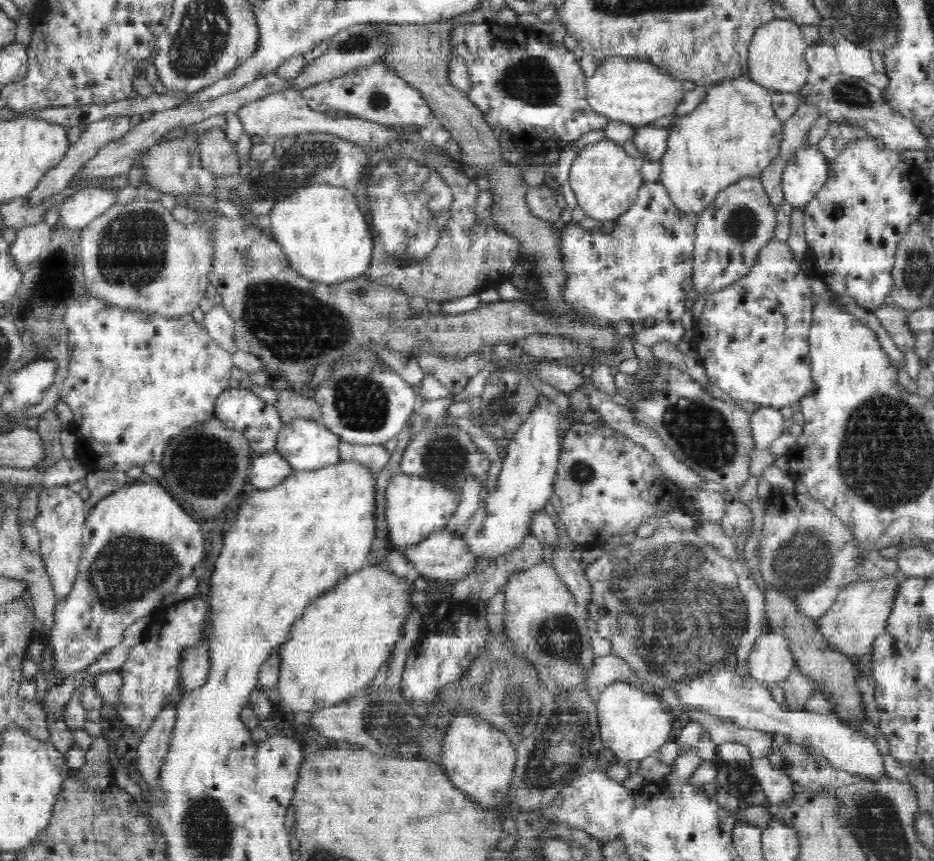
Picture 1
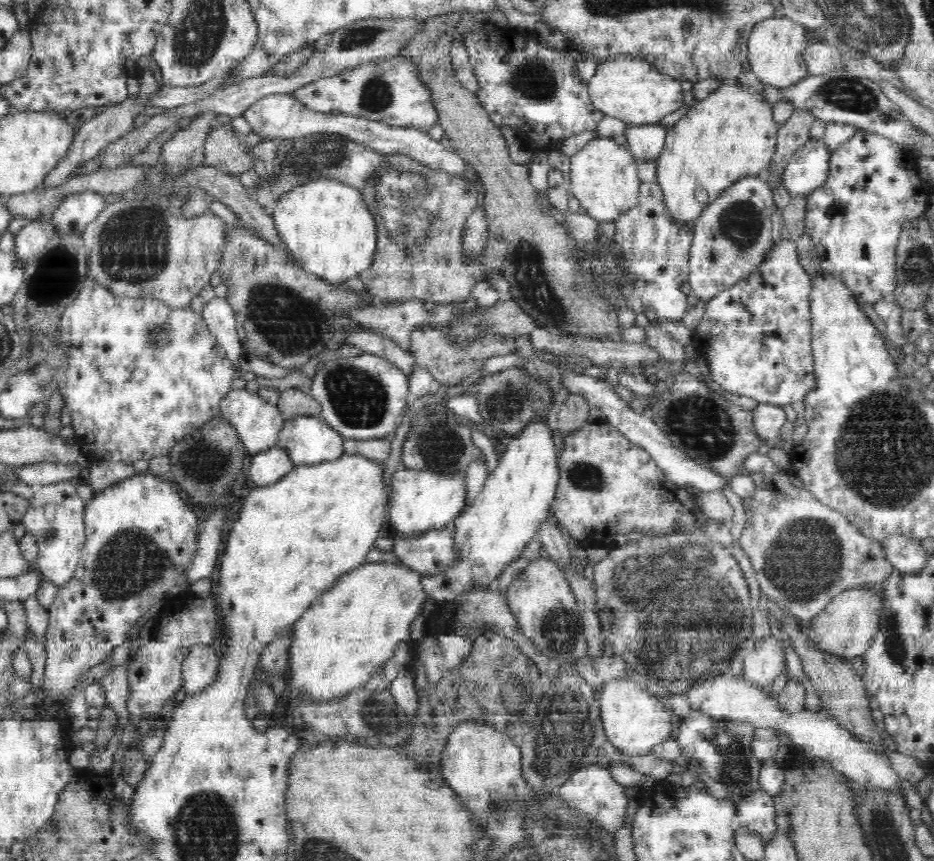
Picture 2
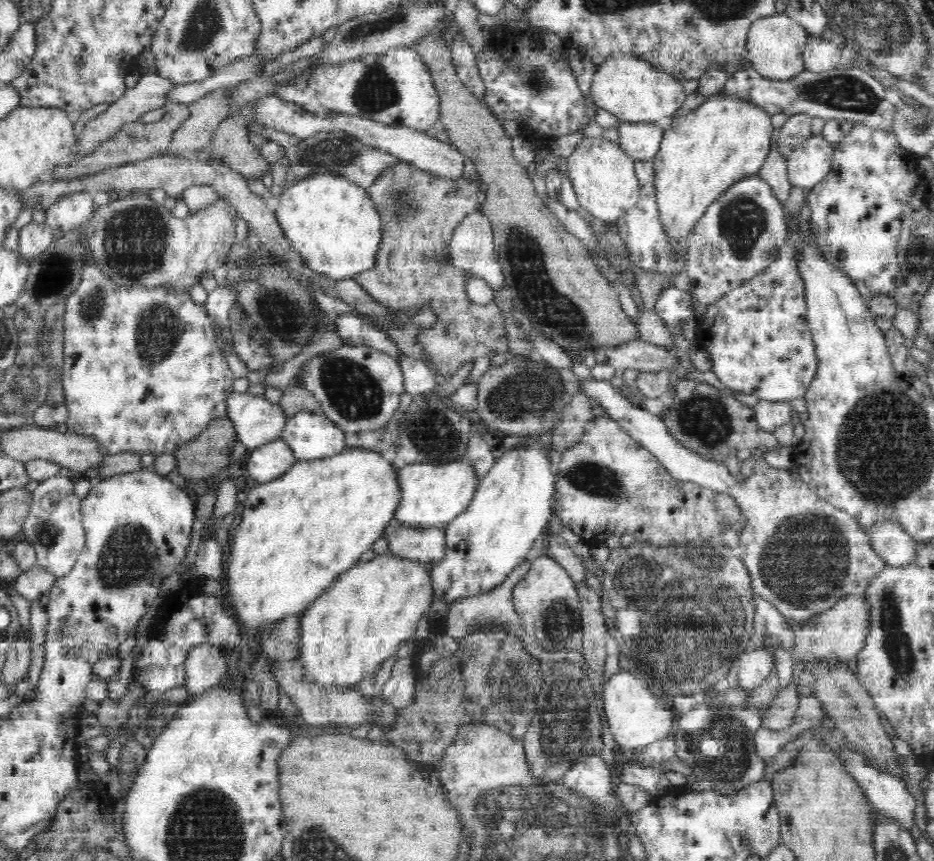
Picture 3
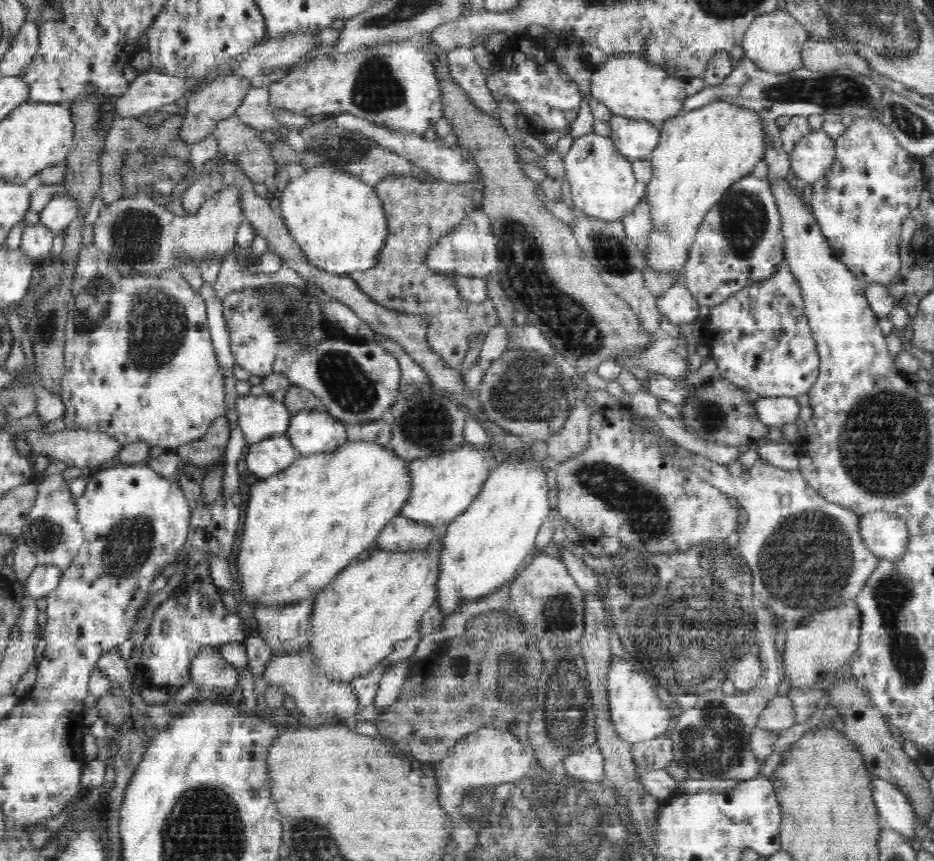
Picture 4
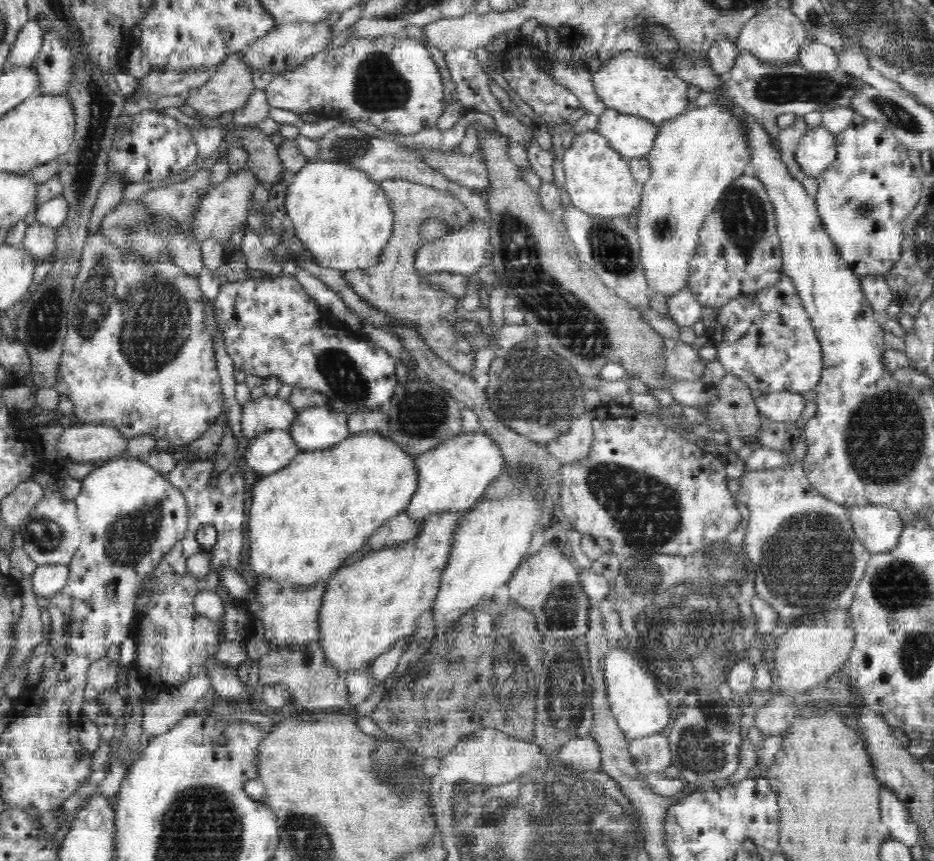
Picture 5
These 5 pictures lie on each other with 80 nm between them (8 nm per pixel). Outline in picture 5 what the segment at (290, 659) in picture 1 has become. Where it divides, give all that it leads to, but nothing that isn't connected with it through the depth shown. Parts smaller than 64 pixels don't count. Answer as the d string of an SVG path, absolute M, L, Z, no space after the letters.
M484 494L473 506L468 506L464 510L430 512L418 519L414 538L404 540L398 546L386 546L375 551L365 550L357 562L336 569L335 577L329 582L329 589L322 603L320 640L321 647L334 666L346 671L362 670L378 654L392 650L398 638L411 636L417 630L420 615L430 609L432 600L438 592L441 576L453 553L455 538L461 529L461 524L484 501L495 501L495 499L492 499L492 496L488 499L488 495Z

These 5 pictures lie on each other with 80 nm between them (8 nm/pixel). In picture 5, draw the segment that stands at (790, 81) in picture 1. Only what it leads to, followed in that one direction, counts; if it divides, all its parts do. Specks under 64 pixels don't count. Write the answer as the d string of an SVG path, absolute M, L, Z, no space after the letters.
M778 5L758 10L758 13L748 18L740 28L737 45L741 50L750 50L762 60L770 62L789 62L797 60L801 46L807 41L801 20L790 9Z

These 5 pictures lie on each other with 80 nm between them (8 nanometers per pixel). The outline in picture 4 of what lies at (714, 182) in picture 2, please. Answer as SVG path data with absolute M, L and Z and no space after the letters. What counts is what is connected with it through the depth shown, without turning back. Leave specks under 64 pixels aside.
M716 102L708 106L702 106L700 109L683 112L680 115L667 118L664 121L662 129L659 132L658 145L654 148L650 156L652 176L650 182L648 182L646 186L643 186L647 206L646 214L650 217L650 230L643 235L644 260L646 261L646 265L648 264L648 266L652 268L652 272L656 272L658 276L672 276L672 278L676 278L677 276L677 278L680 278L678 274L680 274L682 266L687 263L690 251L697 238L699 226L702 224L706 214L709 213L709 210L712 209L713 206L718 204L720 199L726 196L726 192L734 186L738 179L741 179L751 172L755 172L759 156L765 154L762 136L762 123L760 123L758 115L752 112L746 112L726 102Z

